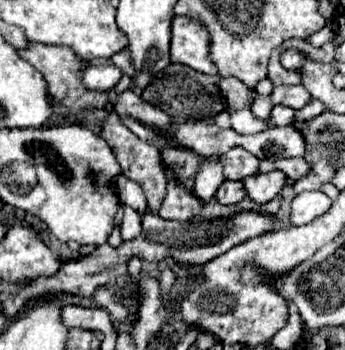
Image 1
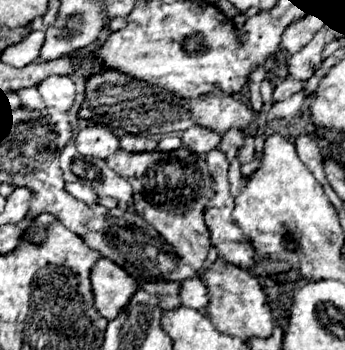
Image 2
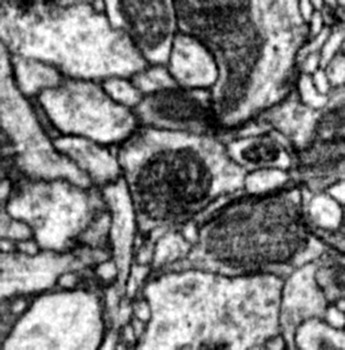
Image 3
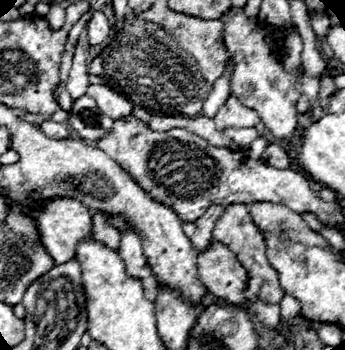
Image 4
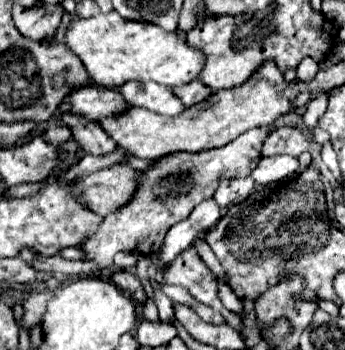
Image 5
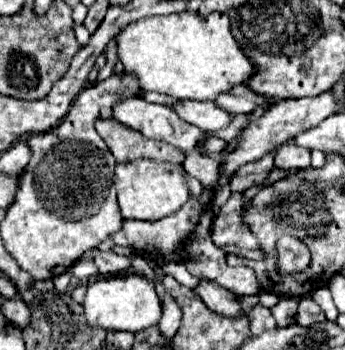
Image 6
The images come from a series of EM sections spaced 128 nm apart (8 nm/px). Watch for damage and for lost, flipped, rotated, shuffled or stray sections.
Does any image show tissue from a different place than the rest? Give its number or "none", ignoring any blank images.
none

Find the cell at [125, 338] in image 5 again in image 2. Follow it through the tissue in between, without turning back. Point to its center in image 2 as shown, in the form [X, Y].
[295, 36]

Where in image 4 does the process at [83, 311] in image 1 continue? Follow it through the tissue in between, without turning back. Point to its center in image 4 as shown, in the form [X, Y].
[242, 136]

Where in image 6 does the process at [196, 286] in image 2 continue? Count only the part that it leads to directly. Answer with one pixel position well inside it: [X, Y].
[208, 117]

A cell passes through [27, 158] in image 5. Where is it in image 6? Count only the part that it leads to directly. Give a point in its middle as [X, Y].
[0, 189]

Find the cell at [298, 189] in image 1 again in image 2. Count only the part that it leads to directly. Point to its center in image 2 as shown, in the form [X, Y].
[23, 149]

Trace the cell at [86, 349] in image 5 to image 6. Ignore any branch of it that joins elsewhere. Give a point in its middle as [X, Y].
[130, 304]

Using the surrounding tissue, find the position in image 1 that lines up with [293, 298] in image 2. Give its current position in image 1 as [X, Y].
[27, 110]

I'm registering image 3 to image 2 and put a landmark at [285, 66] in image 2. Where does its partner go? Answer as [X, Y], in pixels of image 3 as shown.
[121, 337]

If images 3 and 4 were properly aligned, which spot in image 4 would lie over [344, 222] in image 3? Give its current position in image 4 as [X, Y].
[97, 14]

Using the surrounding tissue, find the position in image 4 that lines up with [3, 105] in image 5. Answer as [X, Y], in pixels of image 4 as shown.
[229, 349]

